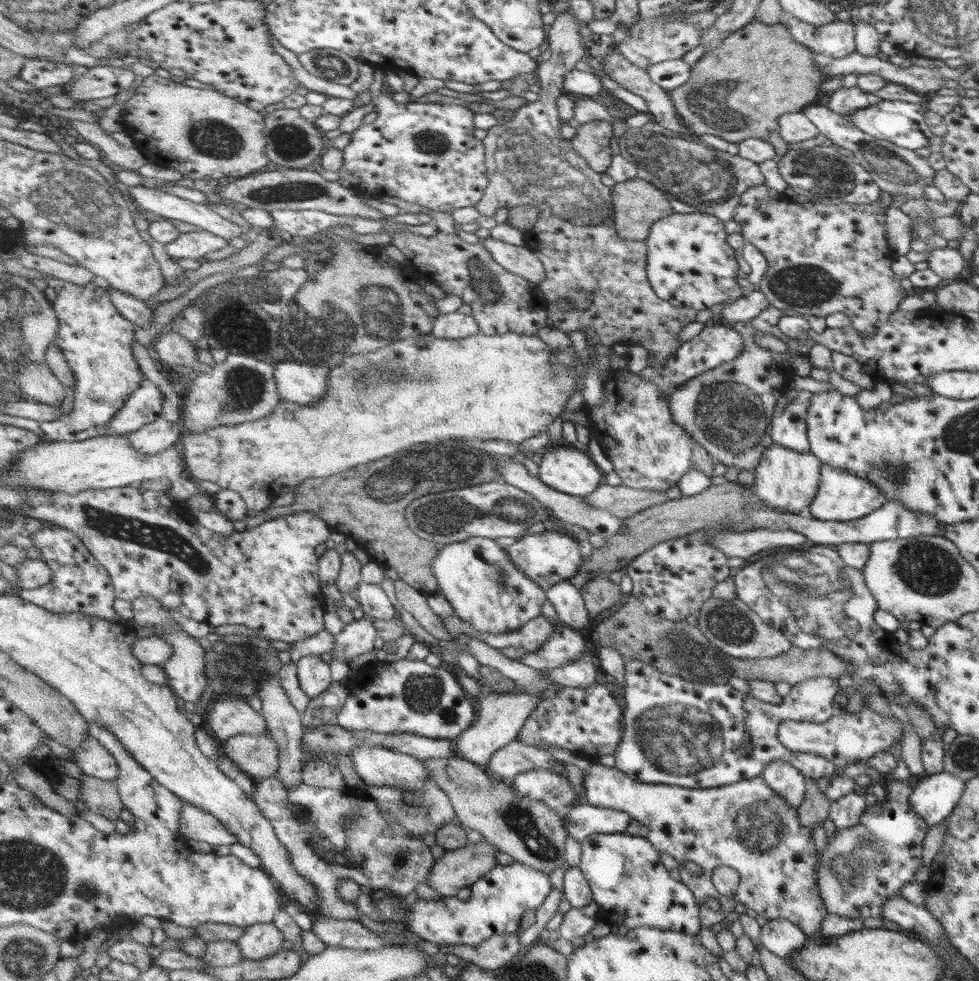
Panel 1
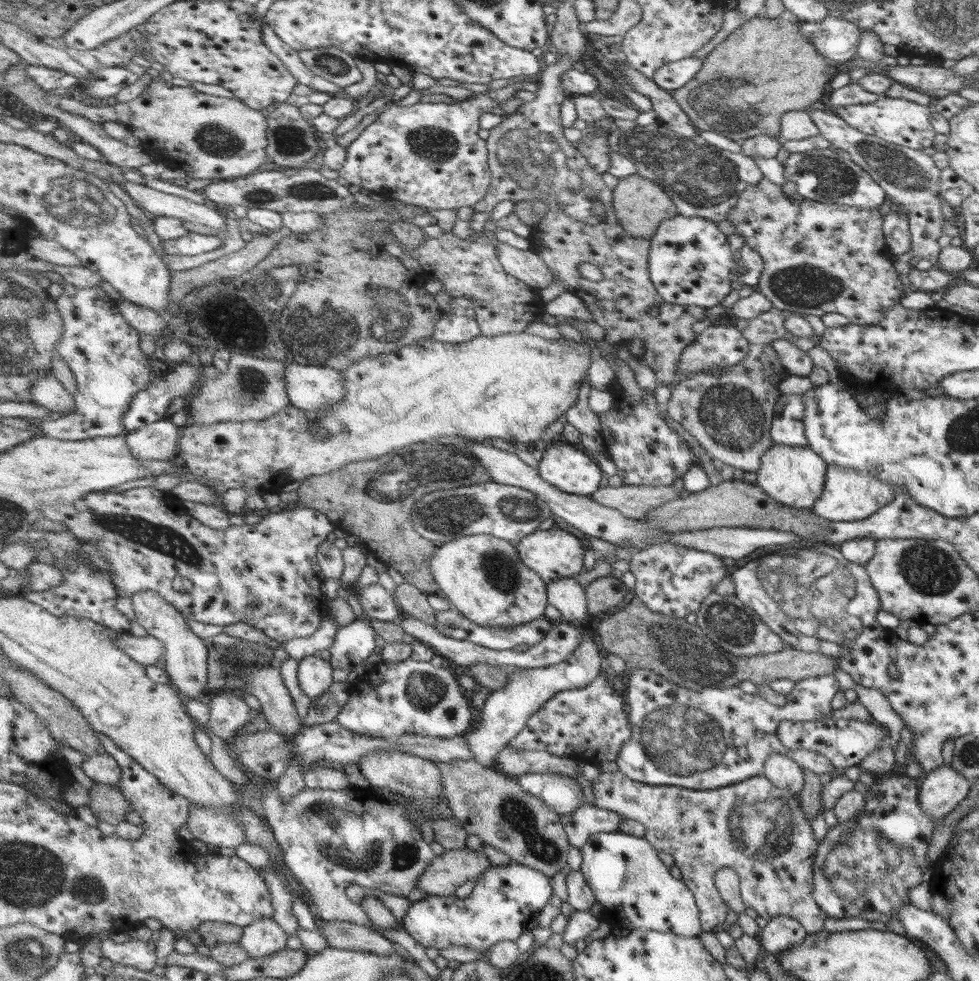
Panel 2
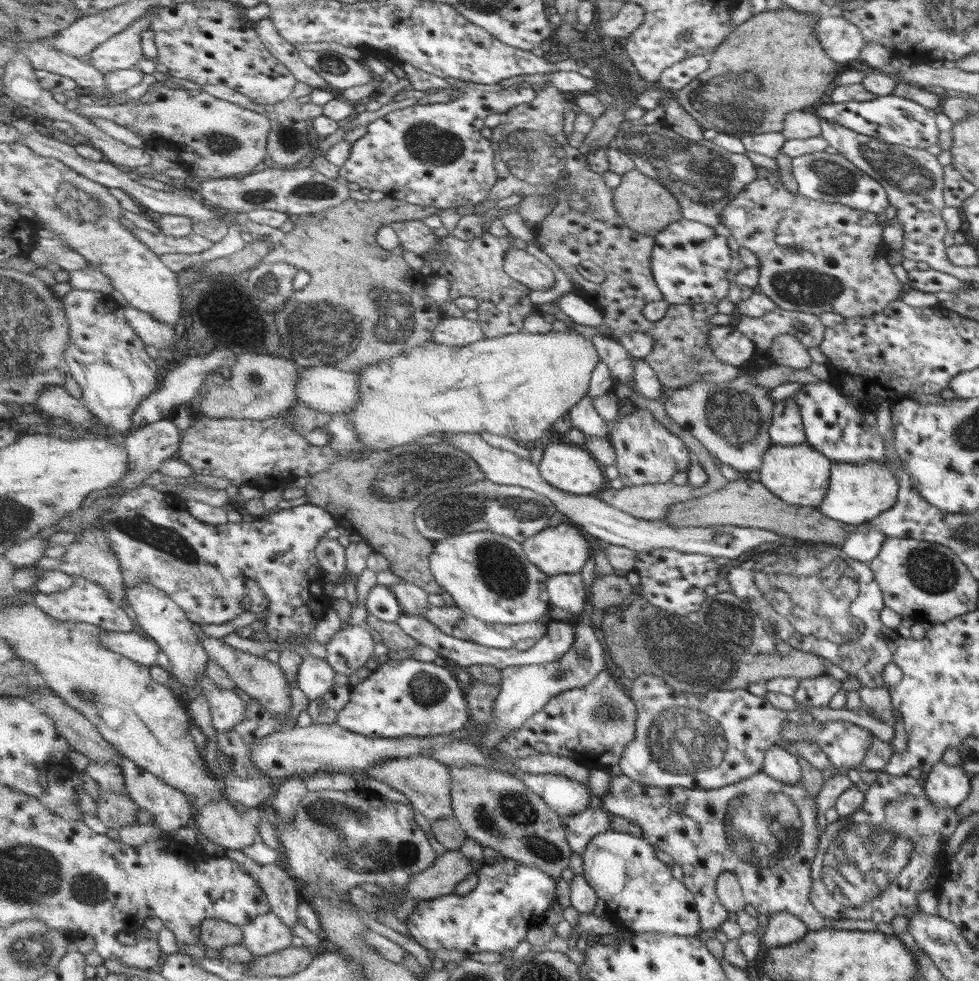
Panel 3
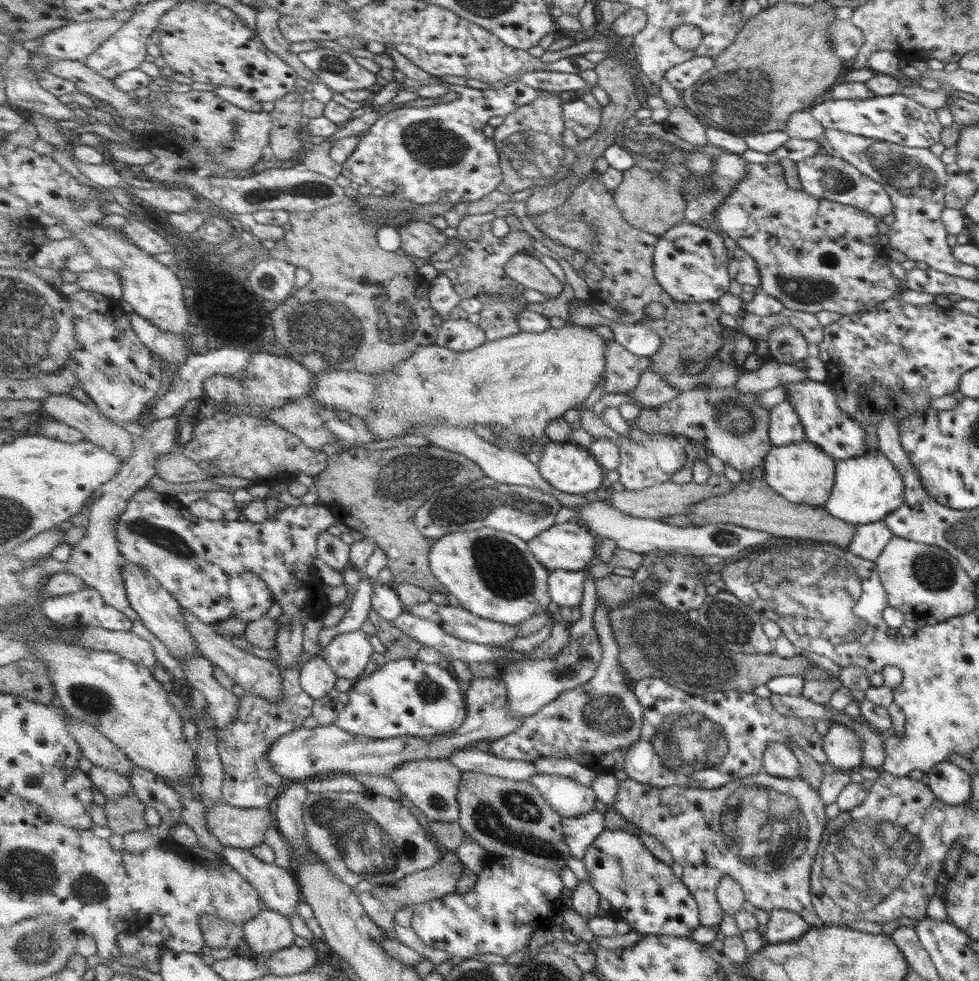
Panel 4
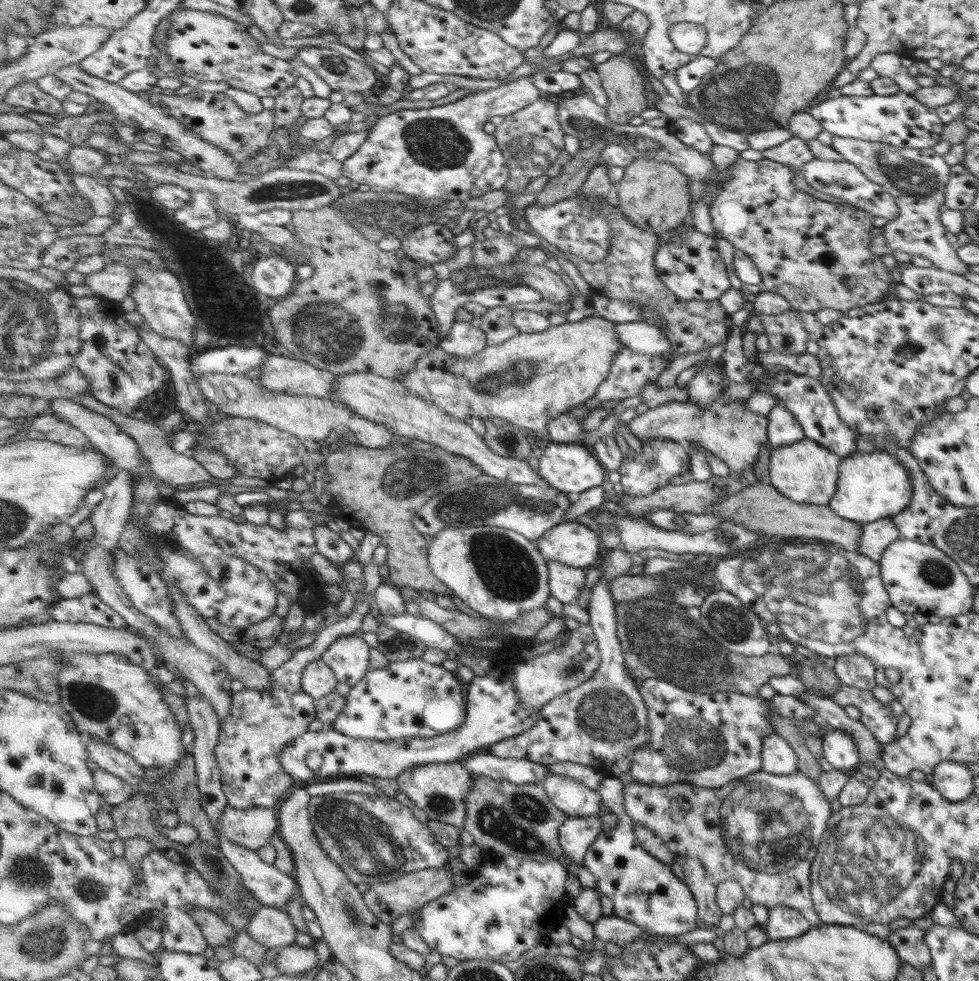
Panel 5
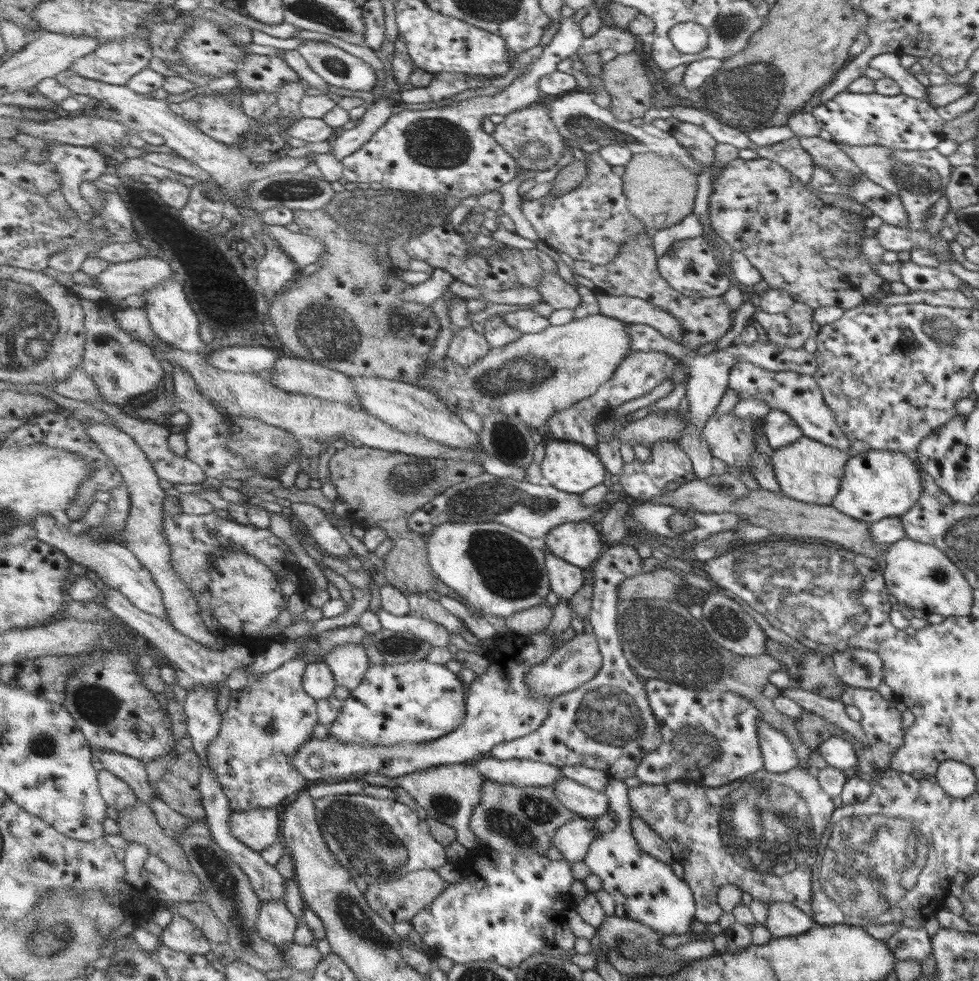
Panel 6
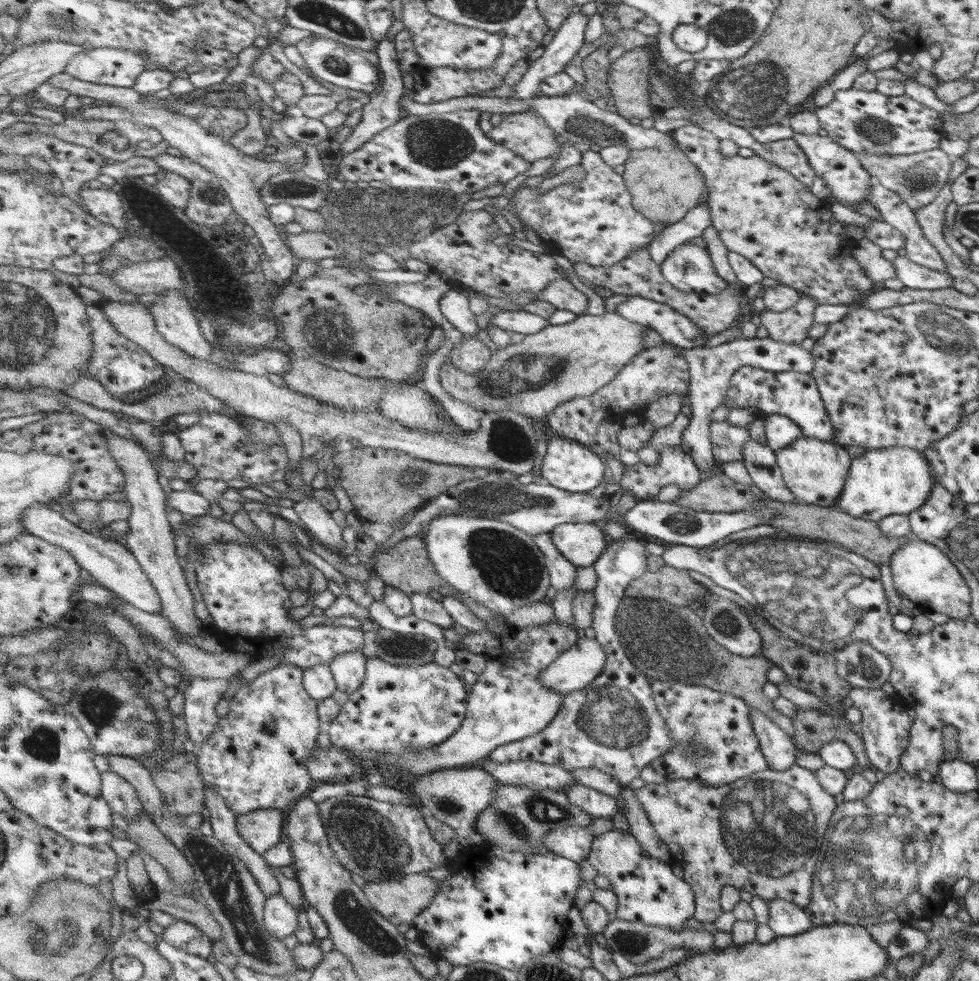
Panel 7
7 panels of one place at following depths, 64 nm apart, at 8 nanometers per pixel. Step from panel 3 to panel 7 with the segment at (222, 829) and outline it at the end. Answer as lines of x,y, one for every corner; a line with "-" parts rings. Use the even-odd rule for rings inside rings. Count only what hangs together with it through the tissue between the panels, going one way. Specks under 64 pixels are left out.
259,809
237,815
237,828
245,842
265,856
269,848
285,840
286,812
277,809

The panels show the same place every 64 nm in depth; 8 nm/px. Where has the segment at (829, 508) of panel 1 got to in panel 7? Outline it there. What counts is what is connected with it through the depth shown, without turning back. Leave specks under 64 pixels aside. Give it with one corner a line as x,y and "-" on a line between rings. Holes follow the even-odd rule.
893,447
866,450
852,457
843,481
843,489
834,504
856,519
877,522
883,517
895,514
906,515
919,508
929,495
933,476
931,466
924,455
911,448

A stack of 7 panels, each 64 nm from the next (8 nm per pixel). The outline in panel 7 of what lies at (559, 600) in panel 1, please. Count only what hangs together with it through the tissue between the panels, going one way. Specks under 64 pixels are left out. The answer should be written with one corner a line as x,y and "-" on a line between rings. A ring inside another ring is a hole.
539,534
535,536
534,540
542,549
543,554
546,556
546,565
549,569
551,576
552,586
557,590
569,590
571,586
575,586
577,582
577,567
570,560
567,560
559,550
557,546
553,544
551,540
551,534

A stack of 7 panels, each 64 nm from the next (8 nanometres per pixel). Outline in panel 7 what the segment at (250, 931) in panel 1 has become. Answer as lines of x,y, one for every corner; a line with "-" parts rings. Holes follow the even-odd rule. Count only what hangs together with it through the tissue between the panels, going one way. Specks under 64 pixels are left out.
283,894
270,896
266,902
265,928
267,933
279,941
294,935
299,928
299,914

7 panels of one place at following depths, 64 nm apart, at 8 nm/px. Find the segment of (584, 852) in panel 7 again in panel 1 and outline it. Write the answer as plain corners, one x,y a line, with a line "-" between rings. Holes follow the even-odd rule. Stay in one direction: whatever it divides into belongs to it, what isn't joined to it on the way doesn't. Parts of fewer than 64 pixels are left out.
583,800
562,816
567,832
581,842
585,842
587,837
596,833
625,833
633,819
631,813
614,808
597,807

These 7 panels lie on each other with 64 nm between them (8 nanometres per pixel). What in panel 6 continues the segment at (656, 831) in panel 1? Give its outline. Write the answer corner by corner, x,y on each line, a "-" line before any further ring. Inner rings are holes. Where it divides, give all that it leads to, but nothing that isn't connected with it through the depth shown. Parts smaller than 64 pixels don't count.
798,766
779,774
762,769
749,778
741,778
716,788
706,788
705,785
688,780
663,785
641,783
635,788
629,788
628,796
632,812
643,818
667,842
676,862
683,866
683,878
694,892
698,922
706,925
718,922
723,912
716,902
717,890
725,883
739,887
739,890
747,892
752,899
764,905
789,902
810,916
811,866
818,853
819,838
834,809
831,798
818,786
814,774

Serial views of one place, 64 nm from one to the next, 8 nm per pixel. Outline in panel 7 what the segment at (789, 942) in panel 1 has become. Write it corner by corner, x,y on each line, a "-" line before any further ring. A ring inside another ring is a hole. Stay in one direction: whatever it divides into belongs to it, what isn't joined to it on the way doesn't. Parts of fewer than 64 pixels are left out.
785,899
768,901
767,927
776,937
794,936
810,930
811,921
806,912

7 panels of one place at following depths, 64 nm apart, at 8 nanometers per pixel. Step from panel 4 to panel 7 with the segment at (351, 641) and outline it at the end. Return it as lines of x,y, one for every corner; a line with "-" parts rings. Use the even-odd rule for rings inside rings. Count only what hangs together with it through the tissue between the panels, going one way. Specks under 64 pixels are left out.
345,652
335,656
330,670
339,691
350,697
364,684
368,660
363,652

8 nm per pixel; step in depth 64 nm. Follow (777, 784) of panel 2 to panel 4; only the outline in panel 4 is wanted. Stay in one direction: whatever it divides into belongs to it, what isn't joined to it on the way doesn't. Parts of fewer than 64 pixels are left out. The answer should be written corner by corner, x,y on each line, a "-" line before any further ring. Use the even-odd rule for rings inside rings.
767,742
762,754
762,770
775,778
795,778
799,763
795,755
781,742

